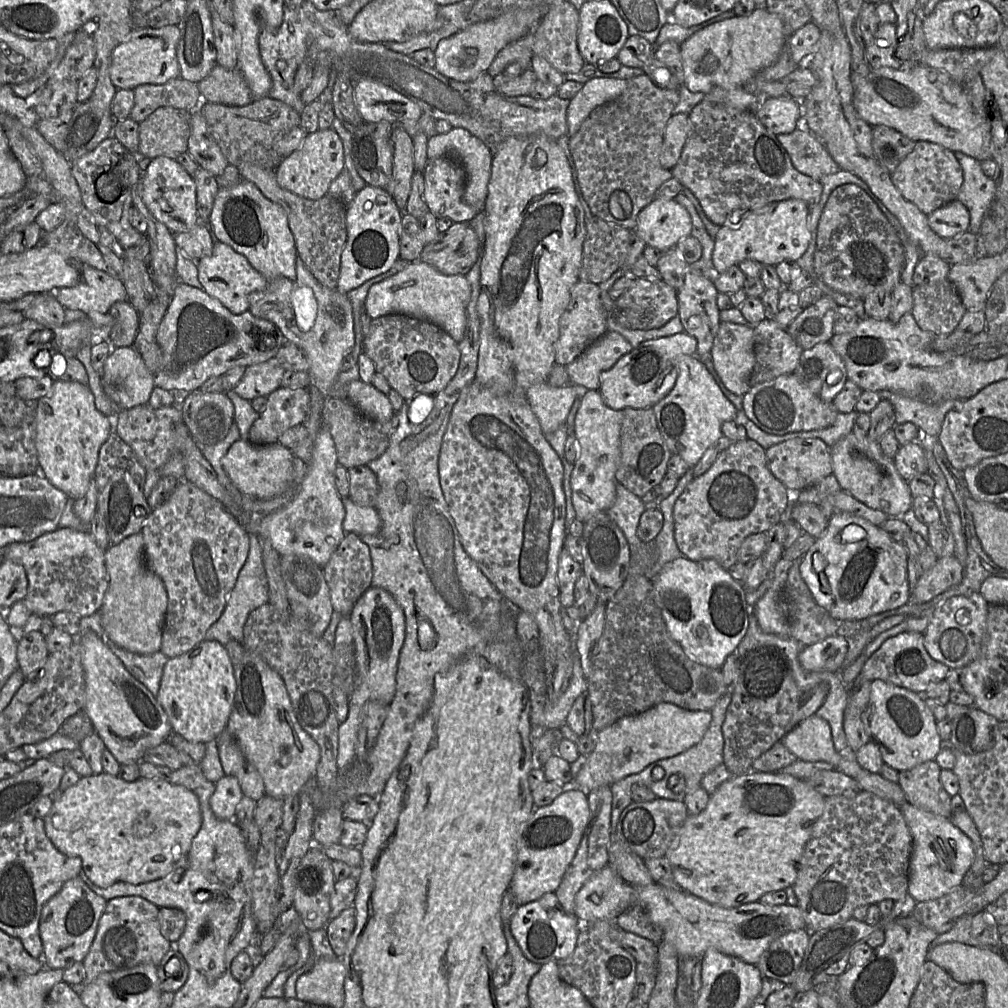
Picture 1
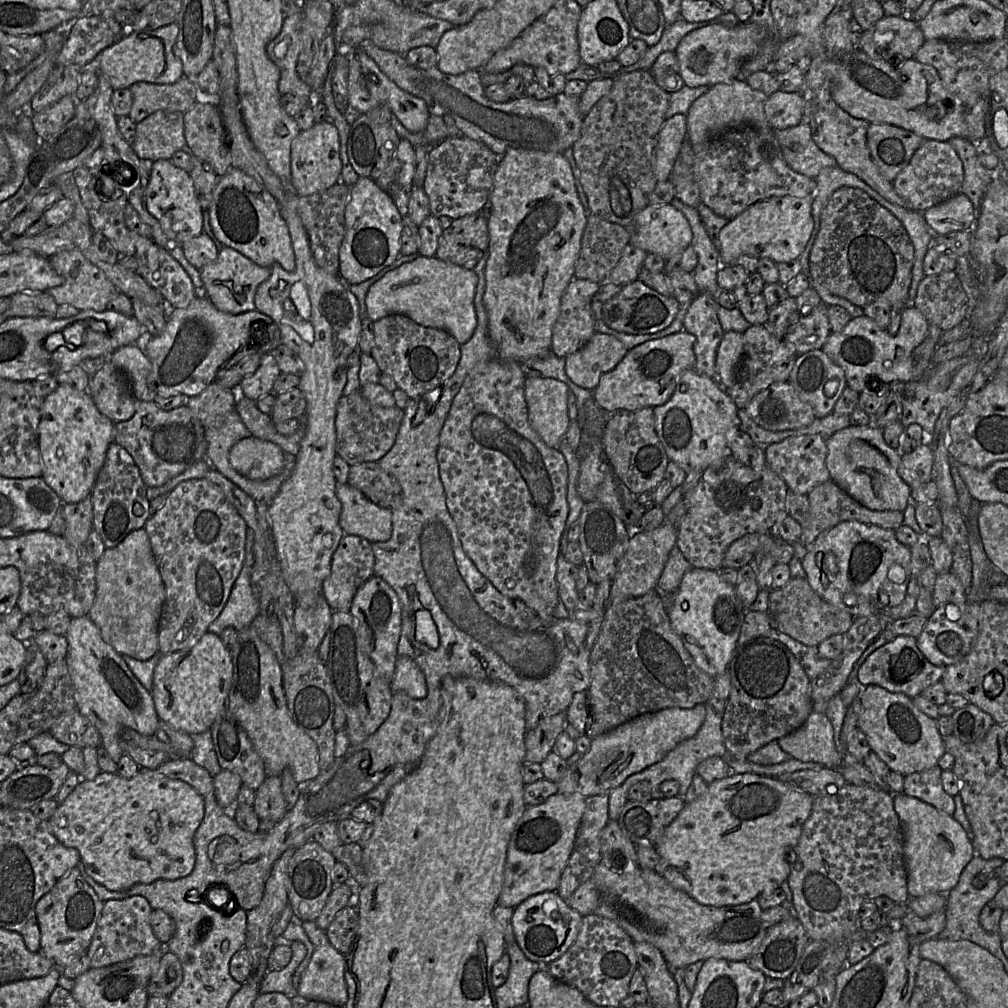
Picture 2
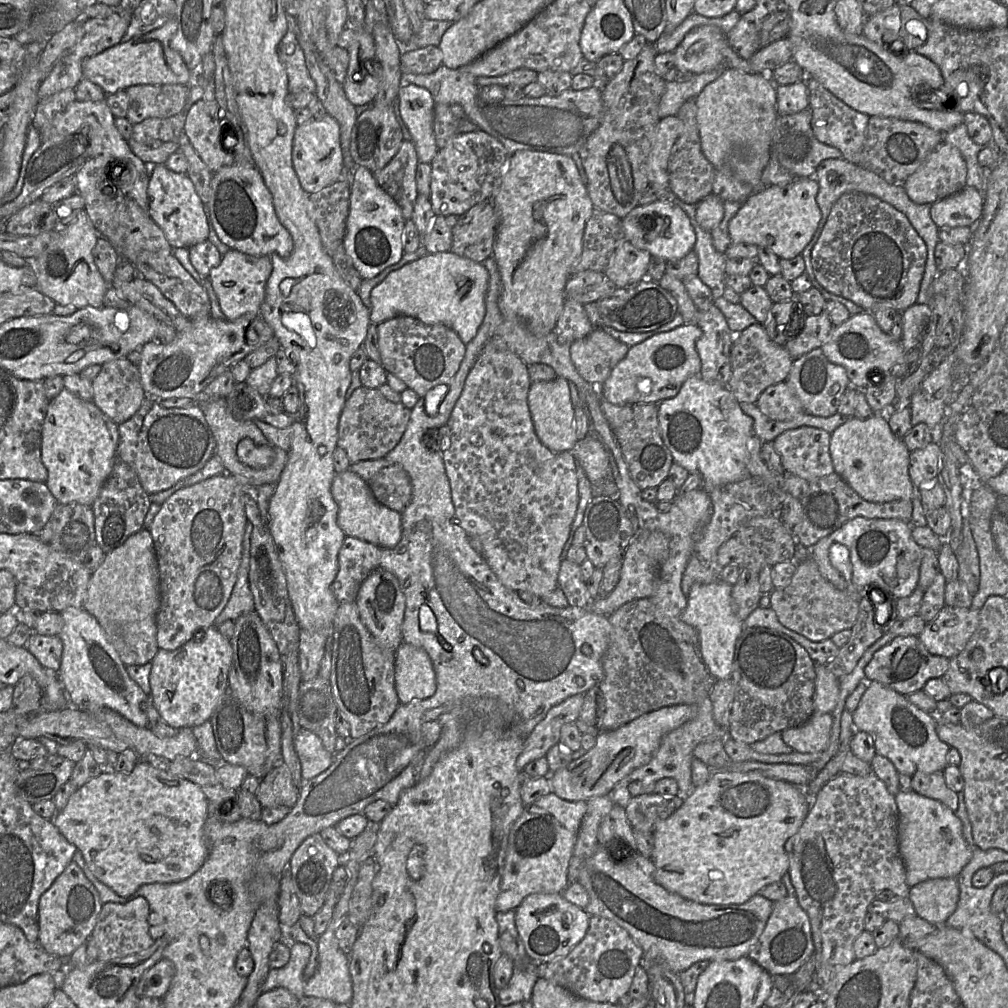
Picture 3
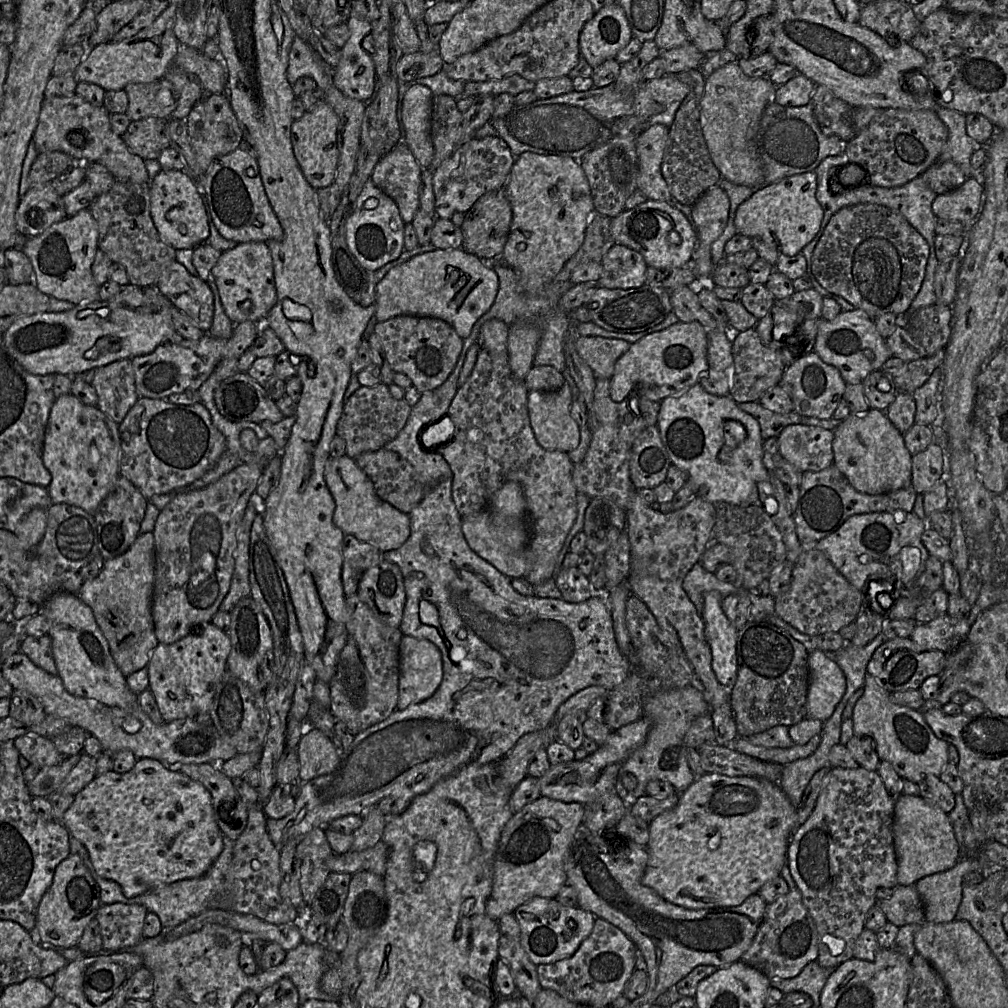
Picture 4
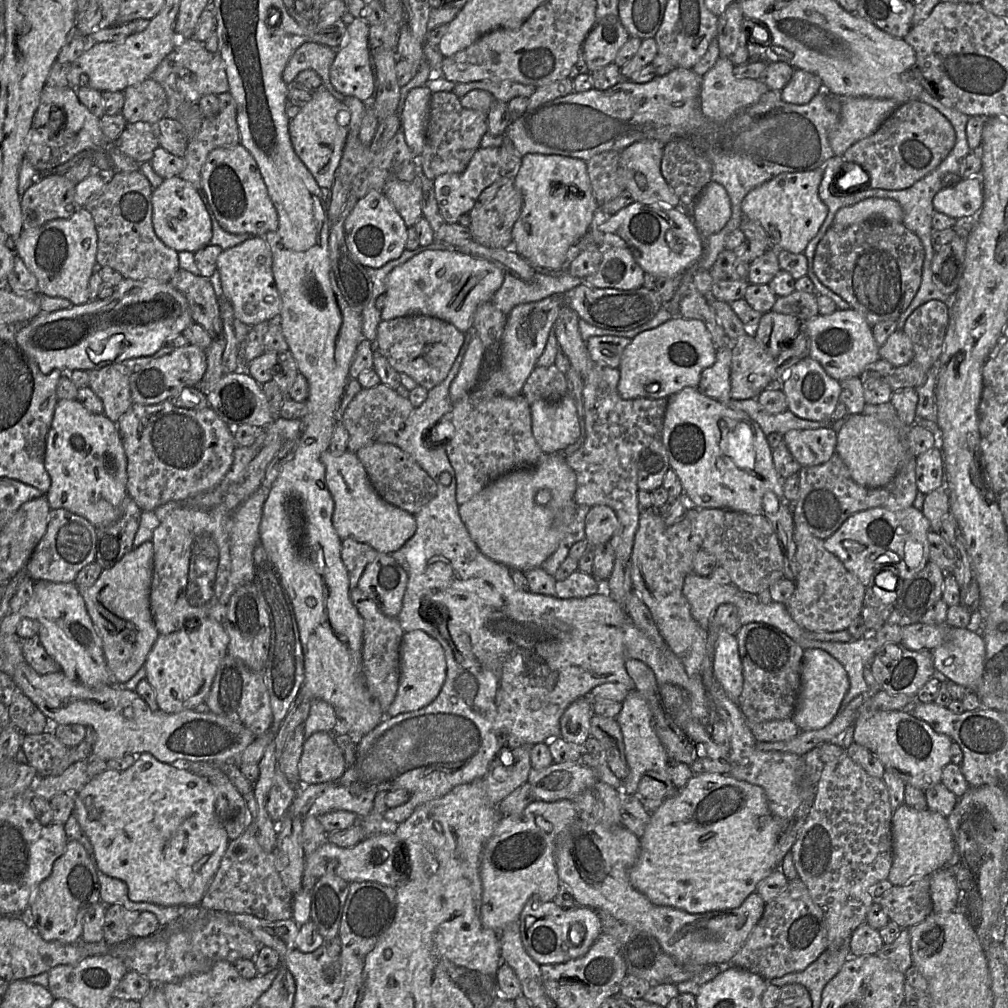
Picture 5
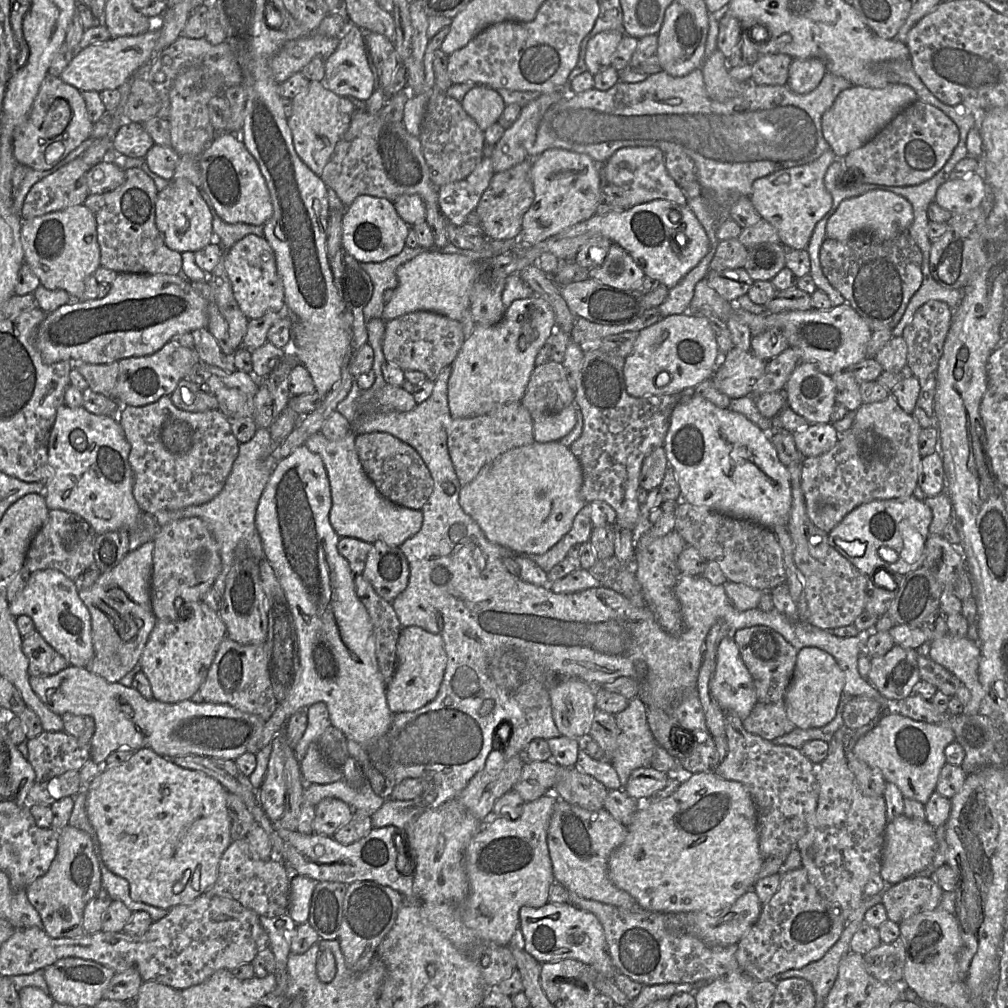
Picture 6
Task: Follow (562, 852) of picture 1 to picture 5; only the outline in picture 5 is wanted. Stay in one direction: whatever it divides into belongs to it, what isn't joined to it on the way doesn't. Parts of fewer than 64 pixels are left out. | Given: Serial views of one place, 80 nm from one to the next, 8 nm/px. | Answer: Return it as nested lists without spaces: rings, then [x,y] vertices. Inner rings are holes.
[[[534,800],[521,814],[501,815],[480,859],[480,918],[485,927],[499,933],[508,924],[519,920],[527,901],[554,899],[561,884],[555,861],[556,842],[559,835],[576,821],[578,813],[571,800]]]

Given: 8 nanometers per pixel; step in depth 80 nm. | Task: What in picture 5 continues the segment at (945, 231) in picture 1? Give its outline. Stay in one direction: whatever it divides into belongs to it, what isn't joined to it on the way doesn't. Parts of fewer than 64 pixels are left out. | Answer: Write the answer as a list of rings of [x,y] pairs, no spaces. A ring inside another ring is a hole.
[[[980,176],[965,177],[943,187],[933,198],[933,208],[956,220],[973,220],[983,207]]]

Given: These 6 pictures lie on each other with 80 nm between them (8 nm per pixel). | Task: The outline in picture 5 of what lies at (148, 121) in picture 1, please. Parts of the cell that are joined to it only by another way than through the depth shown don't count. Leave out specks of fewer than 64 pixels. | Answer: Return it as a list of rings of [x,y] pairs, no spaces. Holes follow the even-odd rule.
[[[147,122],[127,123],[114,145],[137,163],[150,162],[154,151],[160,147],[152,124]]]

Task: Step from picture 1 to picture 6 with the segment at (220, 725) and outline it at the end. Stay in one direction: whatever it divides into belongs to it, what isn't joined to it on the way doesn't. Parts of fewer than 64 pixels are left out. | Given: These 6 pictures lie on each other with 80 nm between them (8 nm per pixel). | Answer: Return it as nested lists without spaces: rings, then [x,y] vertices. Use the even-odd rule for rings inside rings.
[[[204,602],[190,603],[183,606],[187,608],[186,616],[184,615],[179,620],[172,622],[156,621],[140,658],[142,671],[149,680],[154,699],[165,703],[177,703],[190,699],[200,689],[219,645],[227,637],[227,630],[219,612],[210,609]]]

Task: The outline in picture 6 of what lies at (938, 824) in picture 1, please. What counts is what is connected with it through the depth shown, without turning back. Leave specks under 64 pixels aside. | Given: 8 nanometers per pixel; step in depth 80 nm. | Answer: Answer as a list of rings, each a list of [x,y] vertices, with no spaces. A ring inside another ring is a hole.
[[[902,814],[889,822],[884,832],[880,875],[888,884],[895,885],[907,878],[917,876],[933,861],[938,842],[935,828],[926,820],[913,820]]]

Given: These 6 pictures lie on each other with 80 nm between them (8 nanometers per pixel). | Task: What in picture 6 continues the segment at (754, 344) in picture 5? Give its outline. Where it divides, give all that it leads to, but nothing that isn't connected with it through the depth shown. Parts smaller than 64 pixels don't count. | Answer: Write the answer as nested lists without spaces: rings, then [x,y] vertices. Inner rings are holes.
[[[734,347],[722,356],[712,380],[715,387],[731,399],[749,396],[754,384],[763,375],[767,362],[752,351]]]

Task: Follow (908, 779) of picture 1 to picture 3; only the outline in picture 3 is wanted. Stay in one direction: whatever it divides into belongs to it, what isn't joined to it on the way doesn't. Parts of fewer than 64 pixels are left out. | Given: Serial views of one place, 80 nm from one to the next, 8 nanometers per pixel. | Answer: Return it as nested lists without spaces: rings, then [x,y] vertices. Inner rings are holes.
[[[942,771],[915,773],[911,777],[911,787],[912,791],[939,801],[953,812],[958,808],[957,793],[946,785],[944,773]]]

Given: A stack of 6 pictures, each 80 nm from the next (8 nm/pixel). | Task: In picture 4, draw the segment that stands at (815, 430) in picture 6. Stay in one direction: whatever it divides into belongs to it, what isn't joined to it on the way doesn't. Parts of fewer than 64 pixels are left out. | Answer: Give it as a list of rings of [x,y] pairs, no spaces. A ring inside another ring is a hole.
[[[793,424],[778,435],[779,453],[799,471],[821,471],[833,464],[834,431]]]

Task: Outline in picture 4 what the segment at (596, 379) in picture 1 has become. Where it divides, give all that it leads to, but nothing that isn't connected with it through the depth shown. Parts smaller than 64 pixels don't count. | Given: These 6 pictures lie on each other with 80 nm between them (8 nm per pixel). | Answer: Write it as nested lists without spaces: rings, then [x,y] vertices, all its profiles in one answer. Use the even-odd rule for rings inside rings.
[[[580,336],[575,342],[579,356],[591,368],[595,379],[611,378],[617,359],[630,347],[623,339]]]

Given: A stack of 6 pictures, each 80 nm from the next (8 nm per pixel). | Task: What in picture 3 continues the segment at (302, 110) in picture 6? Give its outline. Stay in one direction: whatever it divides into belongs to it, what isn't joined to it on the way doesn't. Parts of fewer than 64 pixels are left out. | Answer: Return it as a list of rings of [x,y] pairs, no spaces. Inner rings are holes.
[[[329,114],[321,119],[298,125],[292,147],[294,170],[303,190],[312,194],[337,182],[344,175],[343,157],[338,122]]]

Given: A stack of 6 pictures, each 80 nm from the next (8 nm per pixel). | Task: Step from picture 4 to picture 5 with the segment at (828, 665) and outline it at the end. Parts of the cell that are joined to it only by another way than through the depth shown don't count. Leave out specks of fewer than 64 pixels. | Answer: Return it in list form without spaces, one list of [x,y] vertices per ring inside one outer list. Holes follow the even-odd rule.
[[[822,649],[804,650],[801,688],[791,720],[800,731],[819,730],[832,722],[839,711],[841,702],[849,689],[849,679],[843,666]]]

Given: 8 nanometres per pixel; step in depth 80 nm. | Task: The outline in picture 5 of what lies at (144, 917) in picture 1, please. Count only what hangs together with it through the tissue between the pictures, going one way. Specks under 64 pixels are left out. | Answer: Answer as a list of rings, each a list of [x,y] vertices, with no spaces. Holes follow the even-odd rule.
[[[121,904],[108,905],[103,924],[105,943],[116,946],[131,939],[130,927],[137,921],[140,913],[128,910]]]

